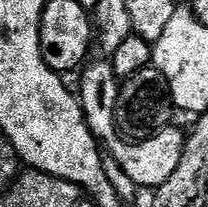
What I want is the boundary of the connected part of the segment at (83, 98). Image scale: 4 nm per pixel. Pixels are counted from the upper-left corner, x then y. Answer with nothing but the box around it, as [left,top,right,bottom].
[76,60,186,190]

